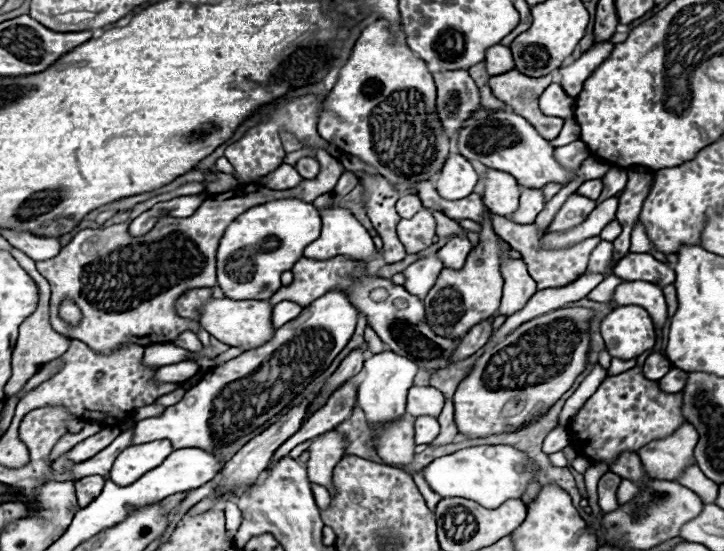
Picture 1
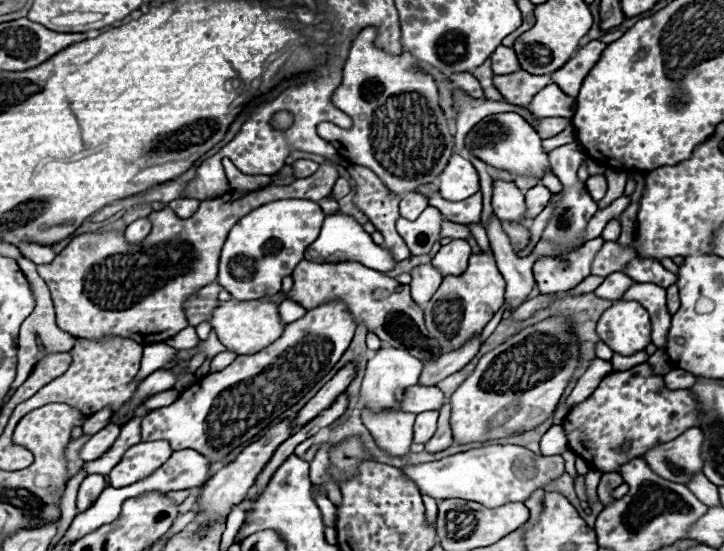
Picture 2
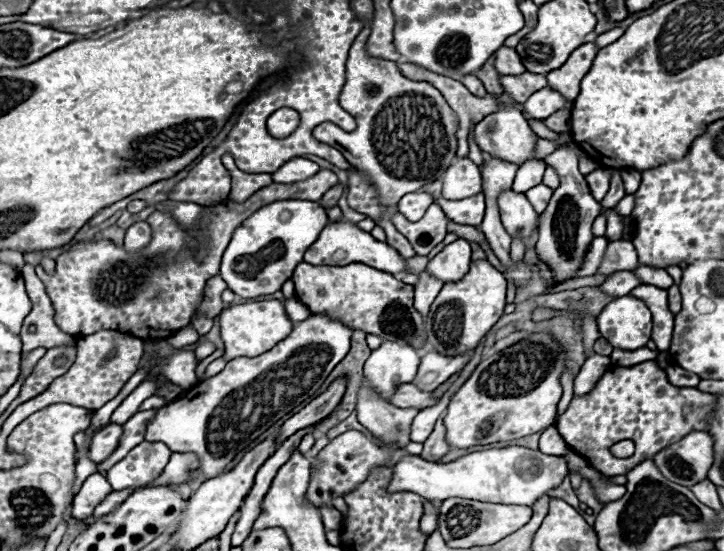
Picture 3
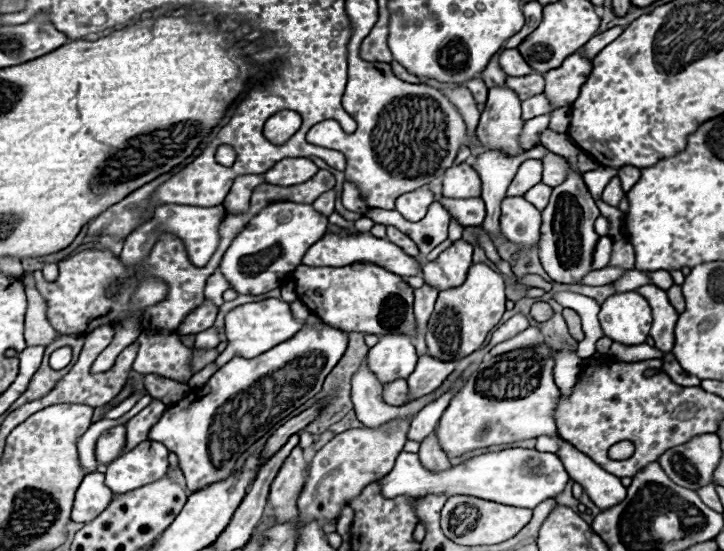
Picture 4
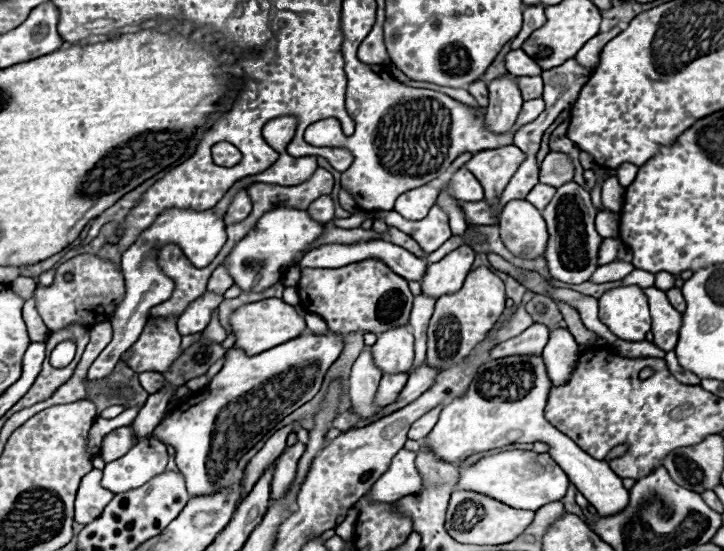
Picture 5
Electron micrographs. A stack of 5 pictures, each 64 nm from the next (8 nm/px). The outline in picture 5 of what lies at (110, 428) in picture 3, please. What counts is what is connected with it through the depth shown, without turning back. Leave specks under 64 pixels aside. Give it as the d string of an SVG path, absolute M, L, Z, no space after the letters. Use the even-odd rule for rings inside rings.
M122 426L104 436L102 446L100 446L100 456L104 462L112 462L124 456L124 452L128 452L132 446L134 446L134 434L130 426Z

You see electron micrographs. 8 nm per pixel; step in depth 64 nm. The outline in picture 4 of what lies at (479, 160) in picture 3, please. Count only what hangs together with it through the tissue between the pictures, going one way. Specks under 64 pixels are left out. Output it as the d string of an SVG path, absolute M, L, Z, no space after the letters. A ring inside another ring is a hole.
M463 86L440 91L460 110L460 113L466 122L468 134L473 135L478 126L481 112L479 111L471 92Z

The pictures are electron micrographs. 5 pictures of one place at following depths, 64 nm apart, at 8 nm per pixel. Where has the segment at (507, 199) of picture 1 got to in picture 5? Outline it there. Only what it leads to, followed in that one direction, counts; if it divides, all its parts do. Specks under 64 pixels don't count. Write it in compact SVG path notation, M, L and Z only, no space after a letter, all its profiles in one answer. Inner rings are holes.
M510 200L500 214L500 236L506 248L522 258L540 258L548 240L546 222L530 202Z

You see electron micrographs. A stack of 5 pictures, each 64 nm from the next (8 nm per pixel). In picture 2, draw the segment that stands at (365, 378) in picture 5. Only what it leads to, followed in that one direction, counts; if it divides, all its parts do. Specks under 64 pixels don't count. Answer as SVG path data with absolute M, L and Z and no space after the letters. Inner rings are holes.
M362 410L362 422L372 432L380 450L388 456L406 456L412 446L412 426L414 414L408 412L380 412L372 414L370 410Z

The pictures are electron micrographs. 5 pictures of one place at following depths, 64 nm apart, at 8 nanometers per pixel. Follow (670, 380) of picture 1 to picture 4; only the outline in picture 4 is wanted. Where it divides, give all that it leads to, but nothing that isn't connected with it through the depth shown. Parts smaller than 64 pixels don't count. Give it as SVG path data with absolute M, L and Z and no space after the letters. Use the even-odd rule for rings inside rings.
M666 354L662 360L664 360L664 372L666 372L676 384L680 384L680 386L700 386L700 378L696 378L696 376L684 372L672 354Z

